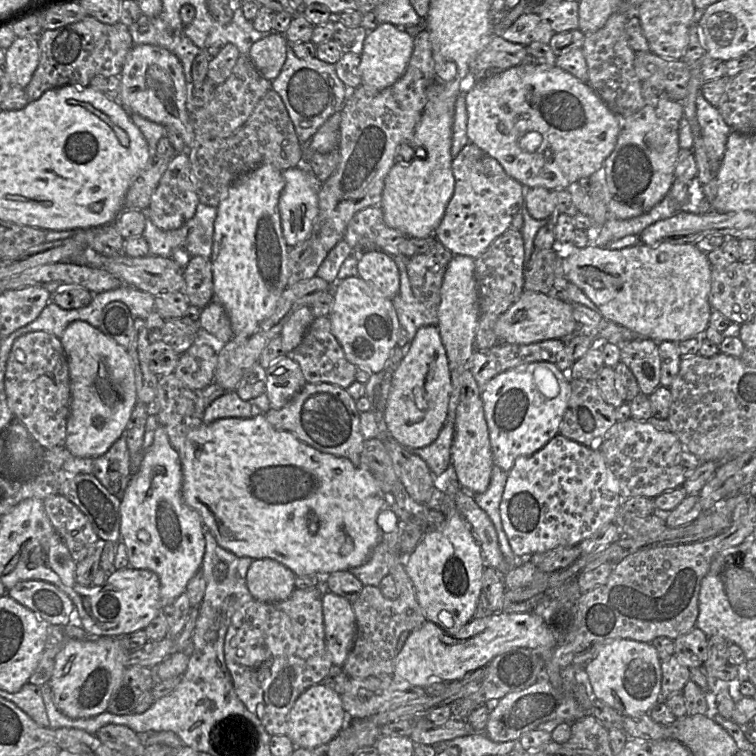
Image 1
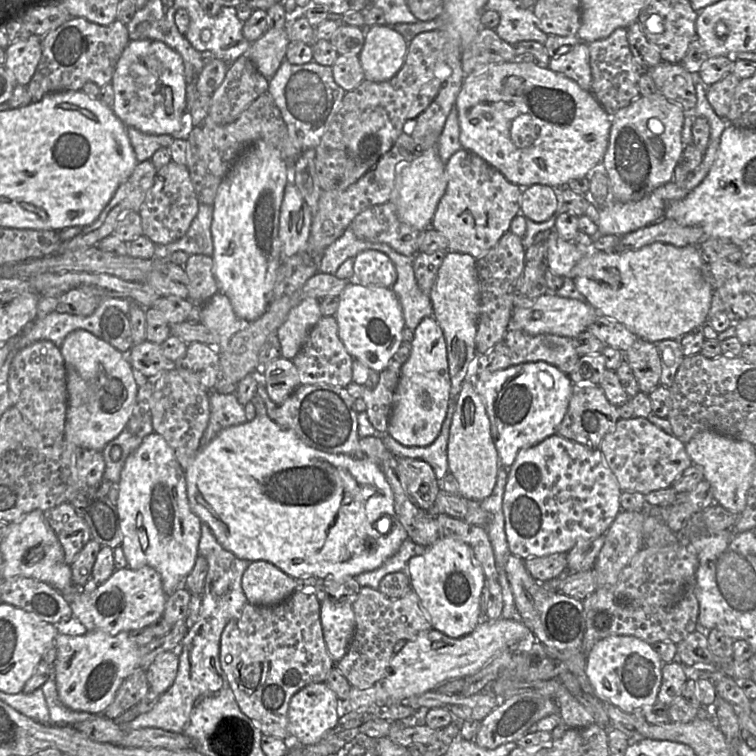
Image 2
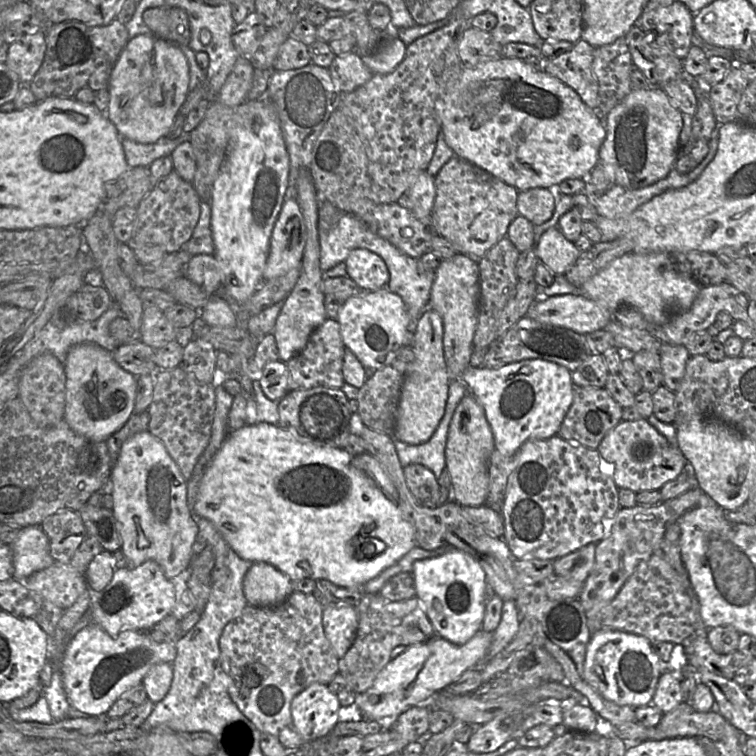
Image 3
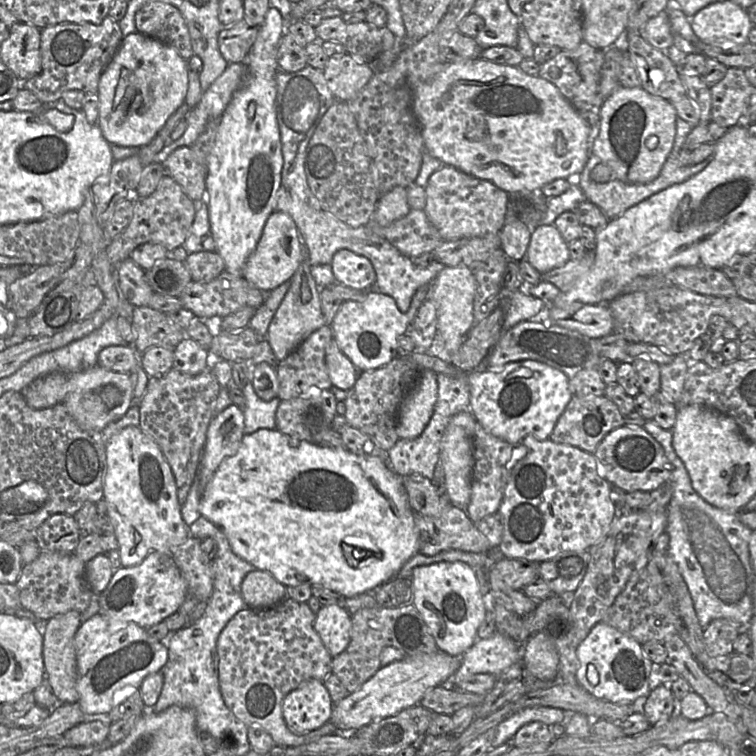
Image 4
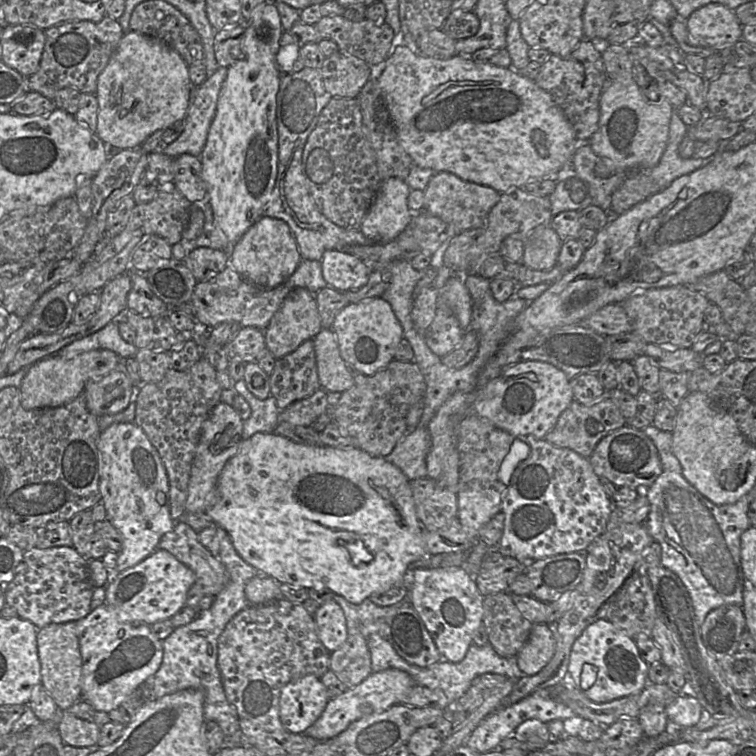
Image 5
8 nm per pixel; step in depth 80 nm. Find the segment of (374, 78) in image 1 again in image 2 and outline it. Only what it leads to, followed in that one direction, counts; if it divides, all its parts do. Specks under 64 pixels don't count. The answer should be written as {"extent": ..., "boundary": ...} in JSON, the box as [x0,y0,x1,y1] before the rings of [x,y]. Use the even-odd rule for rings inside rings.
{"extent":[359,26,408,80],"boundary":[[[392,26],[366,28],[364,45],[359,53],[365,80],[390,80],[403,66],[407,52],[408,42]]]}

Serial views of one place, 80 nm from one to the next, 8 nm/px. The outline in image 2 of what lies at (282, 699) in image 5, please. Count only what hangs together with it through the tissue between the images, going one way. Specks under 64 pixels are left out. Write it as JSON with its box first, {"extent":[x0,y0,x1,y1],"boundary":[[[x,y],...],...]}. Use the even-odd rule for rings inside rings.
{"extent":[288,683,344,747],"boundary":[[[312,683],[299,690],[290,700],[288,708],[288,731],[291,747],[317,744],[344,715],[342,702],[325,683]]]}

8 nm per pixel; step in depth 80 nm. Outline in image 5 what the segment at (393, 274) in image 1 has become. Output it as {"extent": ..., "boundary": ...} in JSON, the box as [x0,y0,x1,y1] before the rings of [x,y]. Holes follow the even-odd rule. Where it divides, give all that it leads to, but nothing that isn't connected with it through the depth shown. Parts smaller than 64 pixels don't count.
{"extent":[320,250,371,291],"boundary":[[[327,250],[320,260],[328,286],[338,291],[352,291],[364,286],[371,268],[360,258],[340,250]]]}

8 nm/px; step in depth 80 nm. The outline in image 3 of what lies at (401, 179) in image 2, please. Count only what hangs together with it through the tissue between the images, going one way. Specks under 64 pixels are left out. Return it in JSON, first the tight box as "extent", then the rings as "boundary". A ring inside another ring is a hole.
{"extent":[398,171,435,219],"boundary":[[[423,171],[411,187],[398,199],[398,203],[408,208],[419,219],[429,218],[435,195],[434,177]]]}

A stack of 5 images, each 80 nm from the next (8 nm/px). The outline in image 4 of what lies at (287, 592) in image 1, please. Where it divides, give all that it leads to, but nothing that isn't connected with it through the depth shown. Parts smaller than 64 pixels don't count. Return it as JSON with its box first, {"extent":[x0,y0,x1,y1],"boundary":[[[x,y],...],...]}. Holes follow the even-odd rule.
{"extent":[241,569,286,608],"boundary":[[[254,569],[247,573],[241,583],[241,594],[246,607],[270,608],[286,598],[286,585],[276,580],[269,572]]]}

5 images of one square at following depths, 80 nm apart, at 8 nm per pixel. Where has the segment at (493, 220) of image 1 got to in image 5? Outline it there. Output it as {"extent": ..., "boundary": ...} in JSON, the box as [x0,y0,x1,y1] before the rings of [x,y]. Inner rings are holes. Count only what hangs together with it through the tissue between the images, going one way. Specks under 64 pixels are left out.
{"extent":[423,171,501,236],"boundary":[[[446,171],[436,172],[423,192],[424,210],[446,222],[453,228],[455,236],[466,230],[481,227],[501,197],[501,193],[491,187],[465,181]]]}

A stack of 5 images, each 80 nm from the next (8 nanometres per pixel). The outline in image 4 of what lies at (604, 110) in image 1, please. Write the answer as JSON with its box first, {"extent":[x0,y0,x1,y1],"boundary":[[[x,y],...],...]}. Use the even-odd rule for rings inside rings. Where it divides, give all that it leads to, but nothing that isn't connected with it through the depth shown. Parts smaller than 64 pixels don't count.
{"extent":[408,58,591,195],"boundary":[[[481,58],[457,63],[449,63],[440,71],[439,65],[410,65],[408,86],[412,92],[412,110],[421,129],[425,152],[439,159],[443,165],[450,165],[476,178],[487,180],[504,190],[509,195],[530,195],[537,193],[544,185],[557,180],[574,180],[584,169],[591,154],[591,128],[577,113],[558,88],[541,78],[524,73],[518,66],[501,65]]]}

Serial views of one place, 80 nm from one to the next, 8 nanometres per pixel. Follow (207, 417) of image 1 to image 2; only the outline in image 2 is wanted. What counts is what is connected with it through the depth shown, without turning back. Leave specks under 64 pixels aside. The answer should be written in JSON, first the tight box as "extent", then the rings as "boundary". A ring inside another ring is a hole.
{"extent":[200,390,246,449],"boundary":[[[211,390],[209,407],[209,421],[200,440],[200,449],[205,448],[222,430],[246,421],[245,408],[234,393],[221,394]]]}

